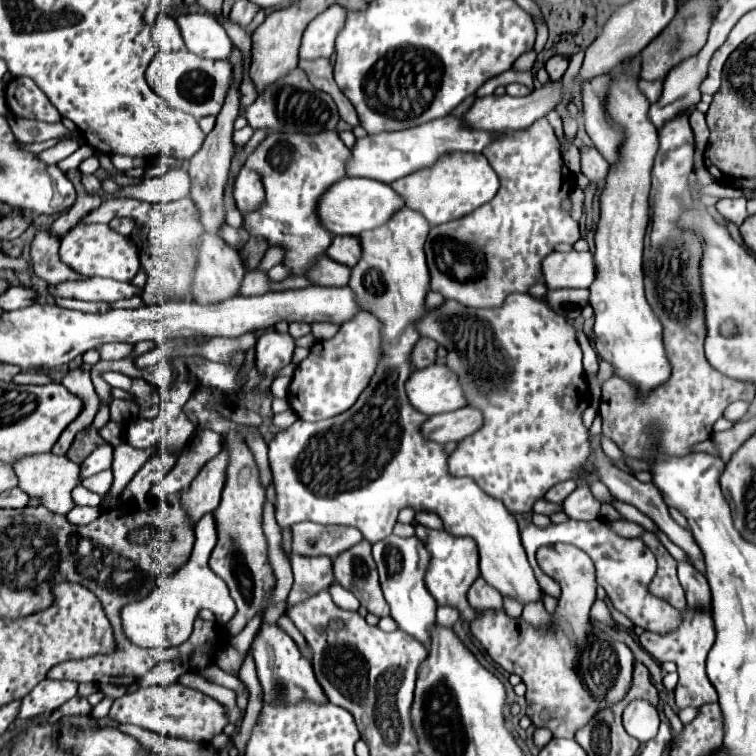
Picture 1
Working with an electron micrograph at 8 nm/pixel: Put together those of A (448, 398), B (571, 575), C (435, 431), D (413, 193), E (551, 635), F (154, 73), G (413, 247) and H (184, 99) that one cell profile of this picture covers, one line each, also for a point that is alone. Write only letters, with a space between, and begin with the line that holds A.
A
B E
C
D
F H
G

